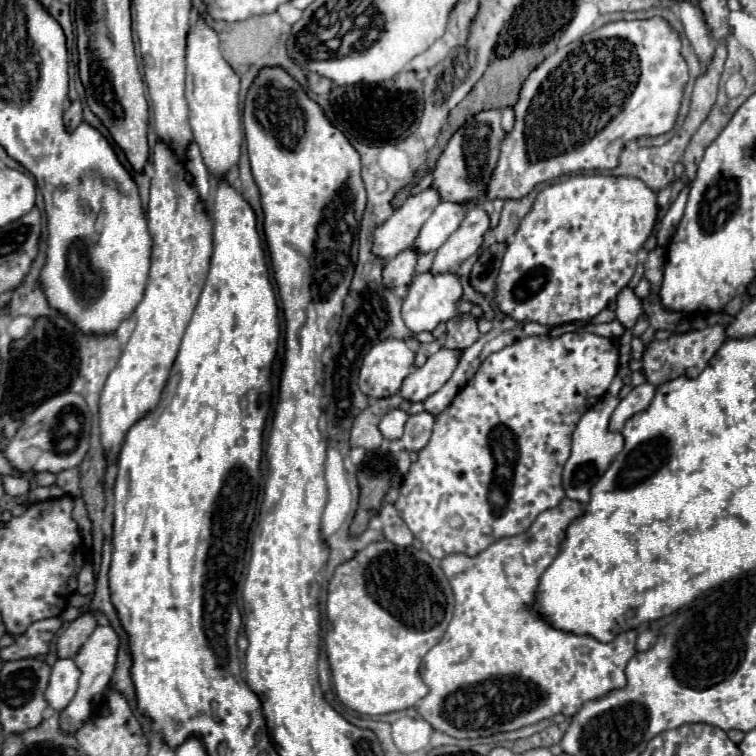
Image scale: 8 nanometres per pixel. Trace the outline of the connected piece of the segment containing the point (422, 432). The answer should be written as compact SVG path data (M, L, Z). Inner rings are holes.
M420 412L416 416L410 416L404 426L404 436L400 438L406 446L406 450L420 450L424 444L428 444L430 434L434 426L434 416L428 412Z

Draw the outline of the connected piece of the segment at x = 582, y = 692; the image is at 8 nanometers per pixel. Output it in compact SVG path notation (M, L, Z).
M564 498L556 508L544 510L524 534L502 538L476 556L450 554L446 558L436 558L440 560L440 568L452 584L454 616L442 640L424 656L420 666L420 676L428 686L428 694L420 700L416 712L424 720L428 720L434 730L454 738L492 736L498 732L536 724L556 714L574 716L586 702L596 700L610 690L624 688L624 668L636 654L636 630L620 634L610 644L600 644L592 636L574 636L562 630L554 630L546 624L544 618L538 618L526 610L526 606L534 602L540 574L544 572L544 568L548 568L552 556L556 556L556 552L560 550L564 528L568 528L568 524L582 512L584 506L580 502Z

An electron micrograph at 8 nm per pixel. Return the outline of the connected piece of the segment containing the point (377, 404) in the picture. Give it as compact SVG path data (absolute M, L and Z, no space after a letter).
M392 398L372 400L370 406L364 412L360 412L360 416L356 416L354 420L354 430L350 432L350 446L364 448L364 450L376 450L384 440L378 430L378 422L390 410L394 410Z

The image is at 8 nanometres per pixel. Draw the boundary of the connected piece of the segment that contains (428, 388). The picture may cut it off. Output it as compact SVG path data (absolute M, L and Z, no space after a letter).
M440 348L436 354L432 354L426 360L424 366L412 370L412 374L404 380L398 394L408 402L424 402L428 396L440 390L444 382L452 376L458 364L458 358L460 358L460 352Z

